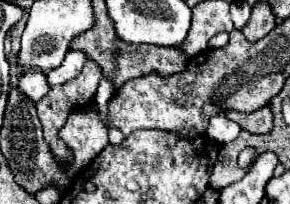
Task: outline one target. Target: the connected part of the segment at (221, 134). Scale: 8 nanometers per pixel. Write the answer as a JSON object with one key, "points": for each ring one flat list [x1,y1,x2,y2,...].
{"points":[[225,114,213,116,209,122,209,128,207,128,207,136,217,144,233,142,239,136,239,132,241,132,241,128,235,122,231,122]]}

